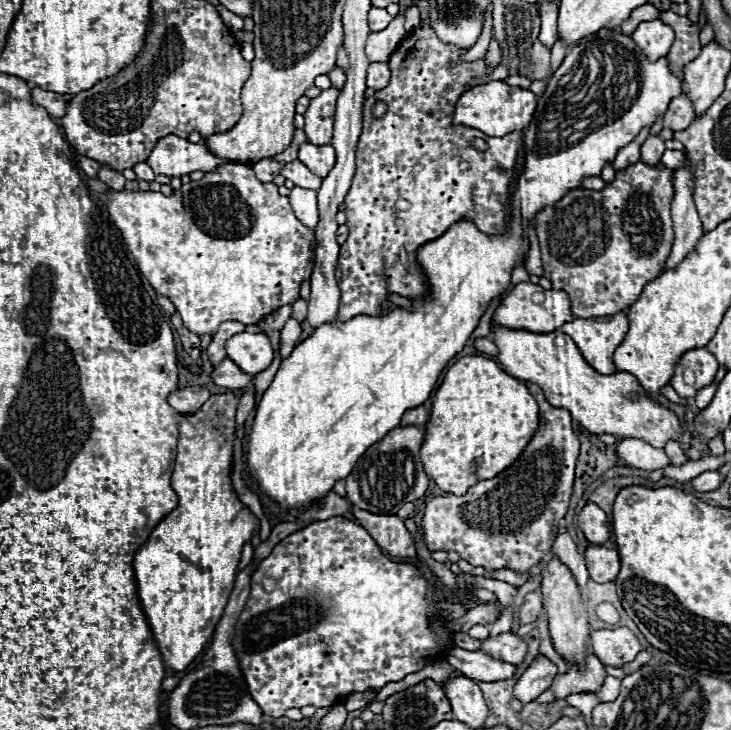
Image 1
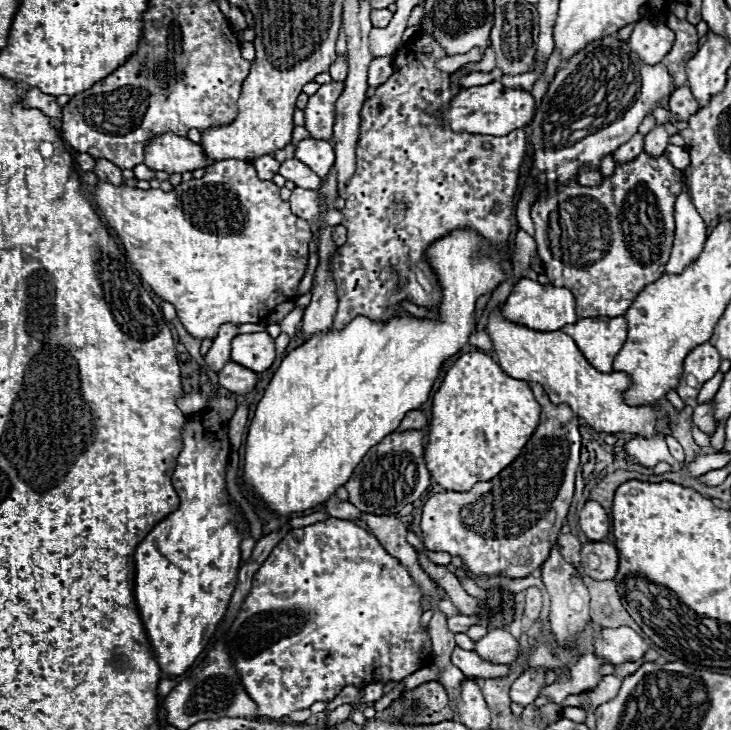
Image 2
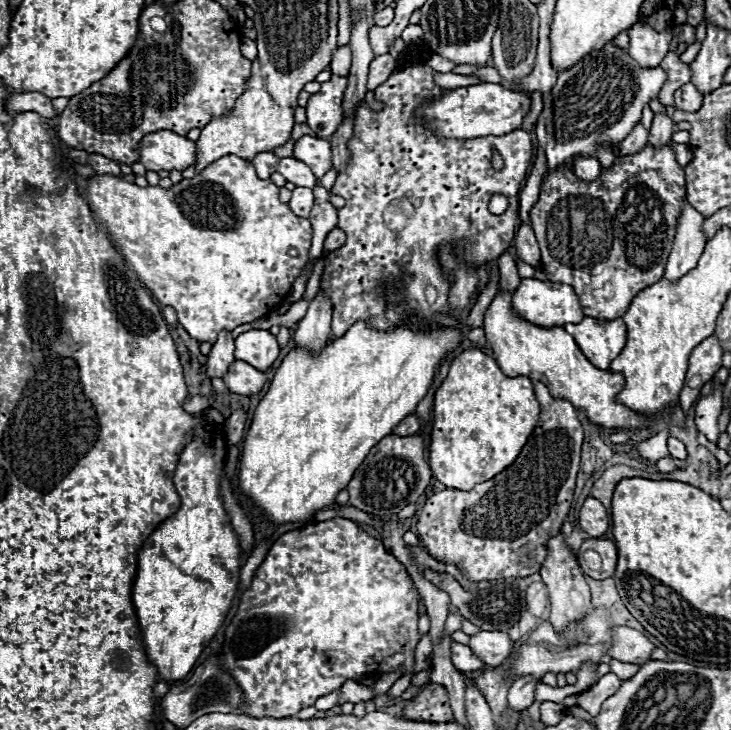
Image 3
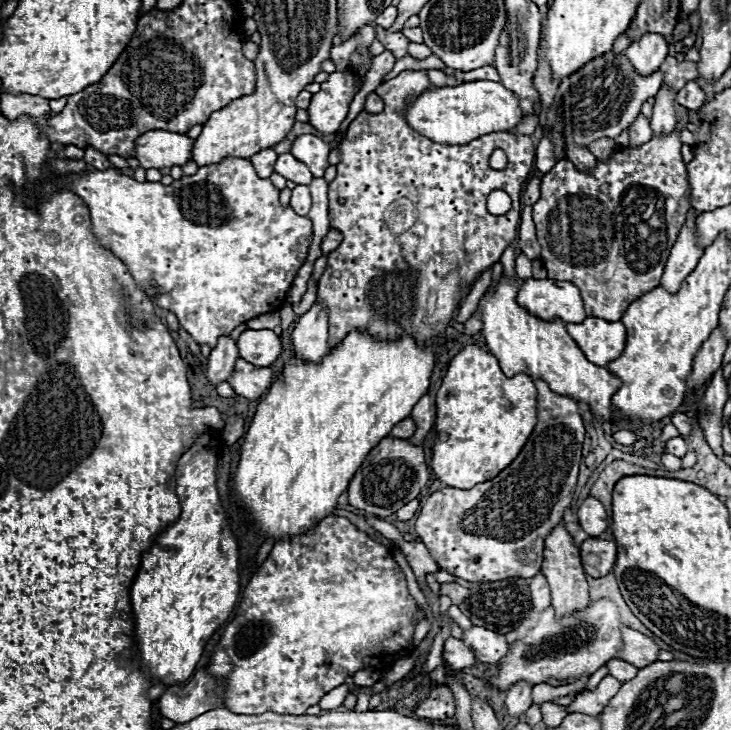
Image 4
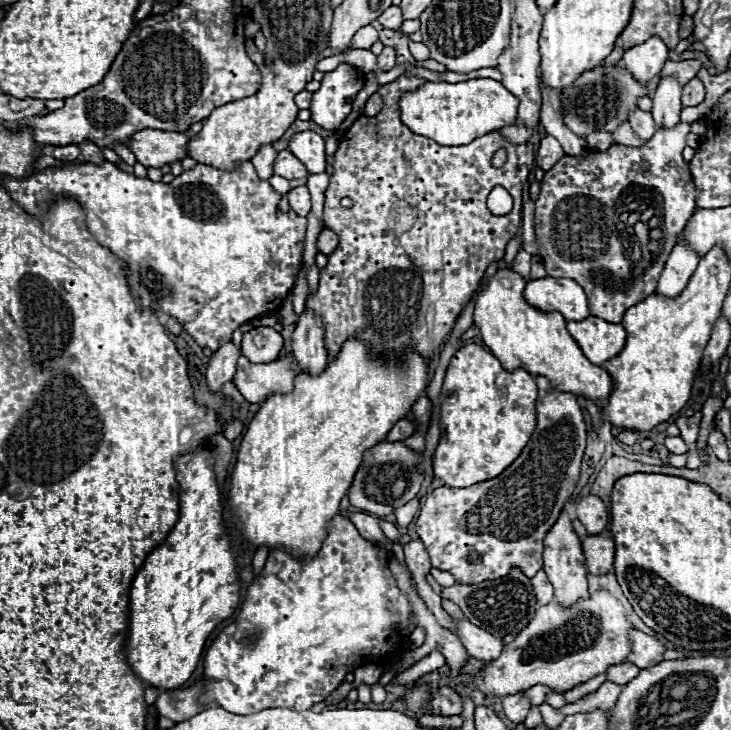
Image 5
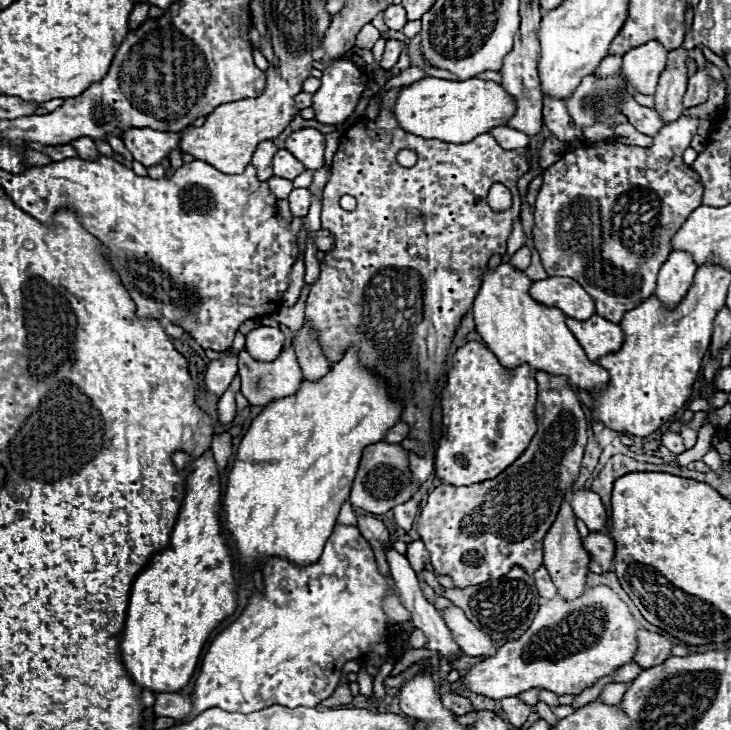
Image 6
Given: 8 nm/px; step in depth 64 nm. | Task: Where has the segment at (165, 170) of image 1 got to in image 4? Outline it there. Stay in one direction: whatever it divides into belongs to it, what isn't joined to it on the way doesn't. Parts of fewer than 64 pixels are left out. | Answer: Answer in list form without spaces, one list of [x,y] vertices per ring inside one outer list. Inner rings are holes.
[[[150,130],[136,140],[136,158],[142,168],[162,170],[172,166],[184,166],[192,160],[194,140],[186,134],[168,130]]]

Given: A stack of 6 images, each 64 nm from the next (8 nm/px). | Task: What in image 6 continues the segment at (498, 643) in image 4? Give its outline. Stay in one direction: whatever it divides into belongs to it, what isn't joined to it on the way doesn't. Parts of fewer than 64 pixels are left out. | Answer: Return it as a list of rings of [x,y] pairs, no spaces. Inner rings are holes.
[[[444,608],[444,620],[448,628],[454,634],[454,640],[460,644],[466,656],[480,656],[480,658],[490,658],[496,654],[496,642],[484,634],[480,628],[476,628],[460,608]]]

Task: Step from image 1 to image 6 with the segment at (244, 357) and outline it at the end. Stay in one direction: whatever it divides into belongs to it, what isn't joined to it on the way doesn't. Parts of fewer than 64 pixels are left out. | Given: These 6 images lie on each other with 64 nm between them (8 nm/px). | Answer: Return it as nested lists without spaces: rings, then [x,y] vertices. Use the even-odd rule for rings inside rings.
[[[258,326],[246,334],[246,352],[260,362],[272,362],[280,356],[284,334],[272,326]]]

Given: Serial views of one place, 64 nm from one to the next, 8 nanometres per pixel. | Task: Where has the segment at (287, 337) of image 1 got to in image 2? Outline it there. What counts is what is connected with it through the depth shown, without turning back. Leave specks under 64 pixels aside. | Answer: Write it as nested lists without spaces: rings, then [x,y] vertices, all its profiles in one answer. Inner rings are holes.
[[[294,308],[282,322],[280,322],[280,328],[282,332],[286,332],[290,338],[296,336],[298,332],[298,326],[300,326],[300,320],[302,320],[302,310],[300,308]]]

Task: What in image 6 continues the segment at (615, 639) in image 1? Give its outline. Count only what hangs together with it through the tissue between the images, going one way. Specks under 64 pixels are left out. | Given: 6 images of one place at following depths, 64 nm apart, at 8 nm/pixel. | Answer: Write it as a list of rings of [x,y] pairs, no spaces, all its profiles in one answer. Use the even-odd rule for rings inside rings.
[[[638,630],[638,650],[634,654],[634,662],[642,668],[652,668],[656,664],[662,664],[670,656],[672,642],[656,632]]]

